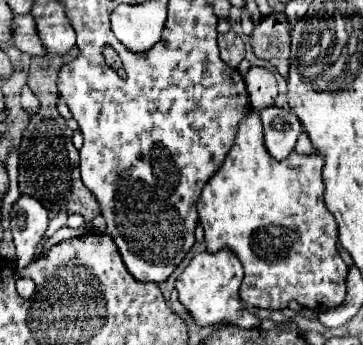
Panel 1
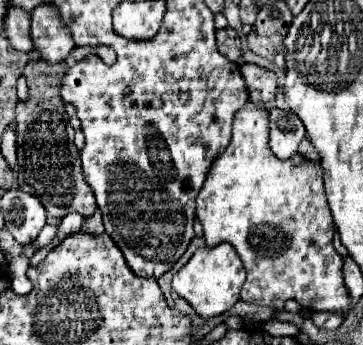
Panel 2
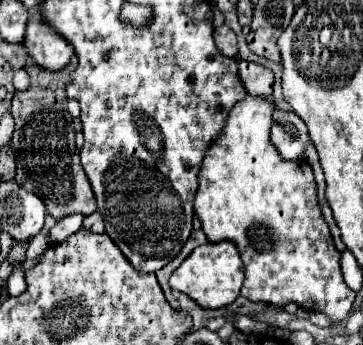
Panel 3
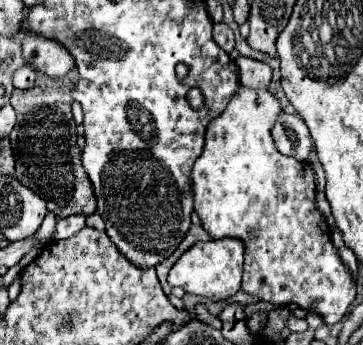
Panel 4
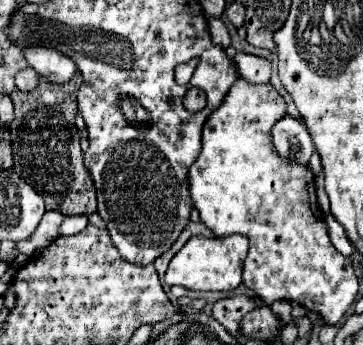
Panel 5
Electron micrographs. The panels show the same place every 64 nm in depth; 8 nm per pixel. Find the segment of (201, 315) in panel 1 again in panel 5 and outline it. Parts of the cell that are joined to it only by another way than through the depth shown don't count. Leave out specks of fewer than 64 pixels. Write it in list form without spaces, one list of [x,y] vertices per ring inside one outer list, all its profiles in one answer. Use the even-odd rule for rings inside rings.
[[[238,234],[220,238],[192,236],[170,260],[164,280],[166,284],[180,284],[188,290],[232,290],[242,282],[242,264],[246,260],[248,246],[250,240]]]

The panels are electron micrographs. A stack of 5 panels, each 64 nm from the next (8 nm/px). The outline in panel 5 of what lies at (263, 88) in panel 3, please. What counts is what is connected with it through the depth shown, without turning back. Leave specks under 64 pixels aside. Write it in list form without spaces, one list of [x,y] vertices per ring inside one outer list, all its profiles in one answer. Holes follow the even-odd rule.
[[[238,52],[234,56],[234,64],[238,68],[238,74],[244,80],[248,80],[250,84],[268,84],[270,82],[272,66],[270,66],[270,62],[266,58],[246,54],[246,52]]]

